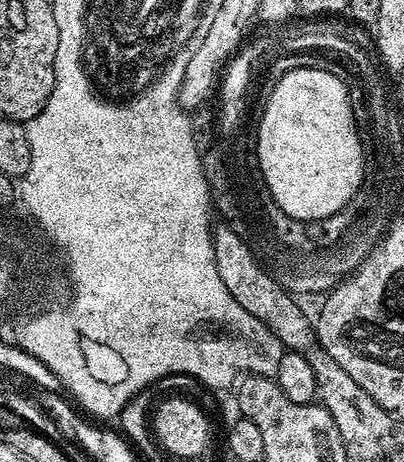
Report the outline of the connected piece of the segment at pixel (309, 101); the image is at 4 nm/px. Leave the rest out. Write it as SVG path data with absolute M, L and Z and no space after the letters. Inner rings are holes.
M290 68L288 71L282 72L276 78L277 86L269 93L269 98L265 101L265 110L259 115L259 139L258 151L259 160L265 165L267 178L267 187L274 199L281 201L284 209L289 209L291 216L324 216L327 211L333 211L337 208L337 204L345 198L348 193L353 193L353 184L357 184L358 179L362 177L363 154L361 145L361 136L357 129L357 119L353 117L354 102L349 102L349 89L336 77L333 73L328 73L325 69L295 69Z

